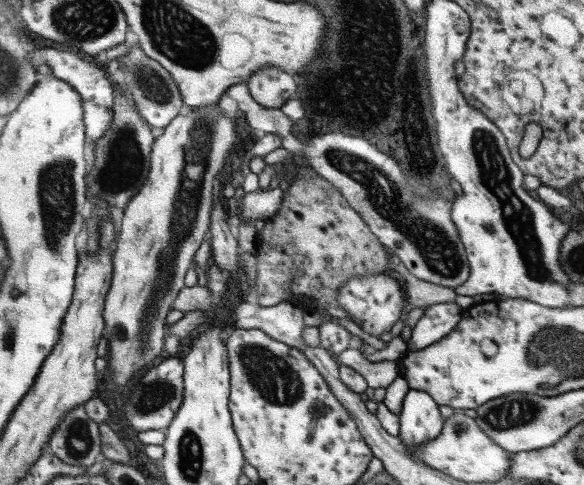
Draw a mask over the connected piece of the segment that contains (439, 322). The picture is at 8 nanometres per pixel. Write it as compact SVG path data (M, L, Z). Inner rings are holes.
M455 302L432 305L416 323L406 342L407 351L426 349L433 343L438 343L438 340L446 338L462 323L465 312L466 310L461 309Z

